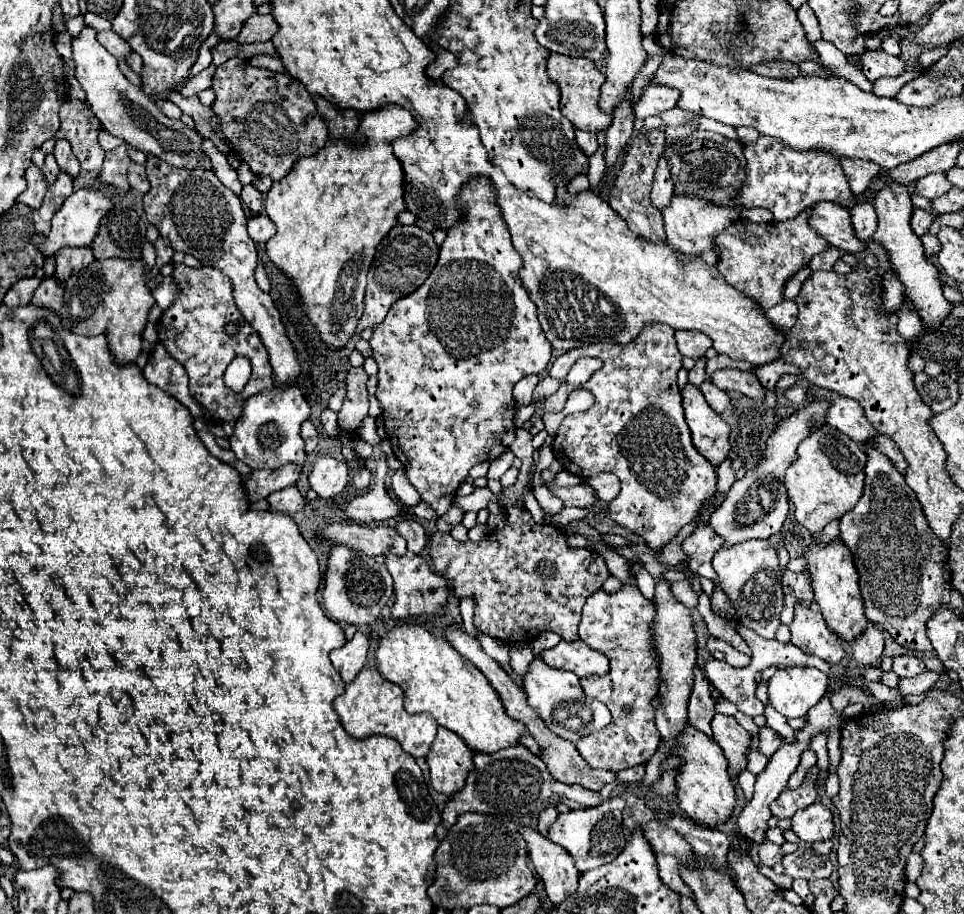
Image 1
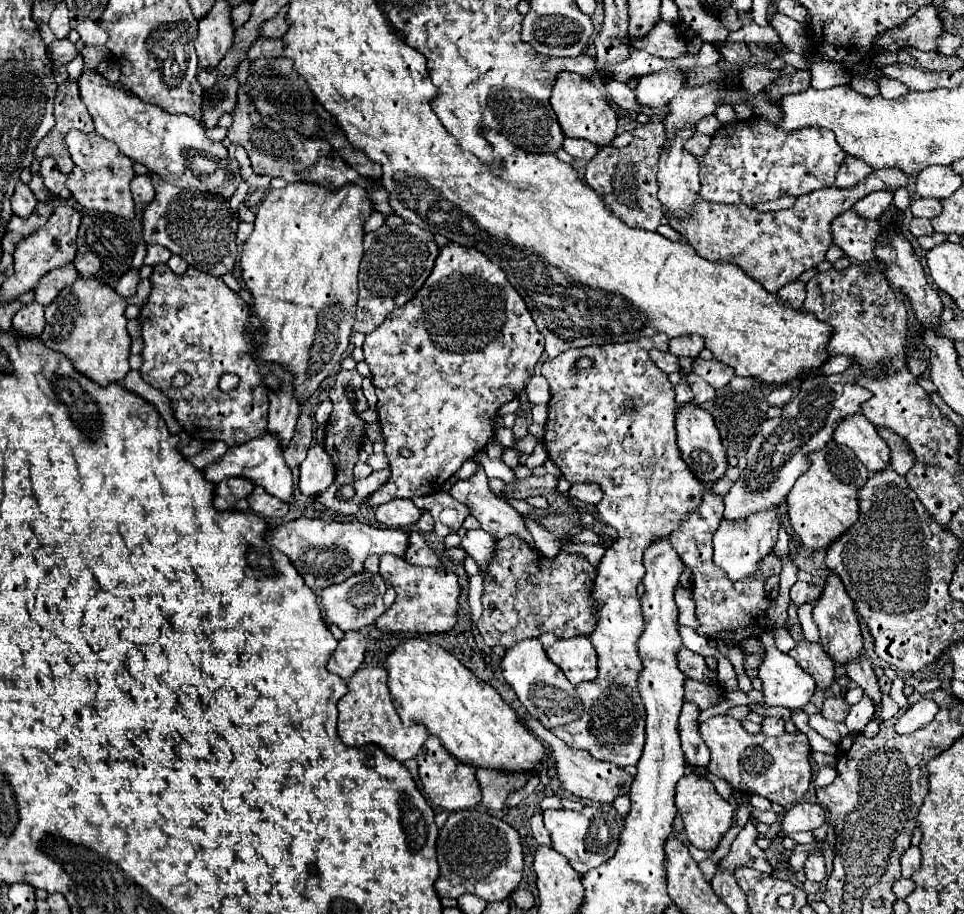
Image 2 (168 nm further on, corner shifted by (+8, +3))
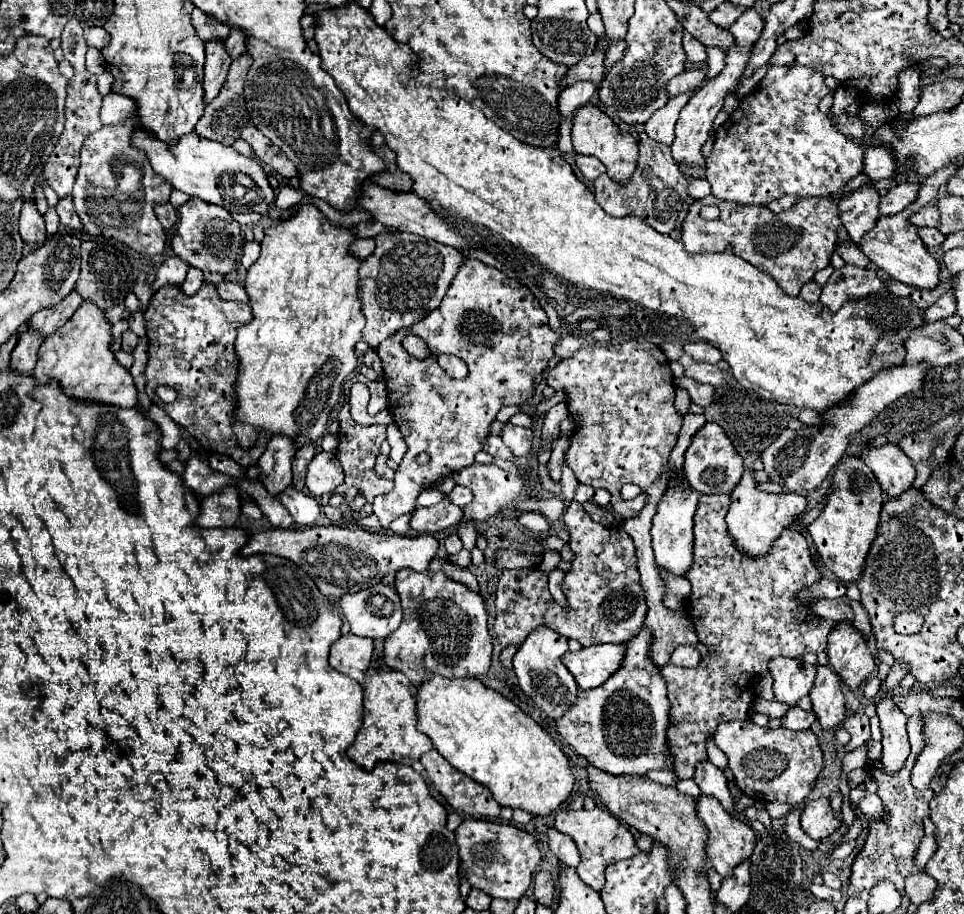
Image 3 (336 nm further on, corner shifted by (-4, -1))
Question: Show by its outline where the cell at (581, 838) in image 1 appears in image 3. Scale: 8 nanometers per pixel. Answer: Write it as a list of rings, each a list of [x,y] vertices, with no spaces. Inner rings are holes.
[[[596,806],[592,810],[562,810],[556,814],[556,830],[568,834],[576,842],[582,856],[582,862],[576,872],[580,880],[584,880],[586,886],[590,886],[596,892],[600,892],[604,886],[606,866],[618,860],[632,858],[640,852],[630,828],[624,826],[616,816],[612,816],[604,806]]]

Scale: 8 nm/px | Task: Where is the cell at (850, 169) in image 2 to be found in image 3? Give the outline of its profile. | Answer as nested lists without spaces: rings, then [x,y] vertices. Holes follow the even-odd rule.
[[[864,184],[860,190],[848,194],[838,204],[842,226],[846,228],[848,238],[854,244],[860,244],[862,236],[876,224],[876,218],[880,216],[878,204],[880,204],[880,194],[878,190],[870,188],[870,184]]]

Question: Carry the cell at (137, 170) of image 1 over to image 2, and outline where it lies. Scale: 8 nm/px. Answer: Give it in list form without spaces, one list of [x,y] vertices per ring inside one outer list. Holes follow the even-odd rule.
[[[138,176],[132,178],[132,198],[134,202],[144,202],[148,204],[150,198],[154,198],[154,186],[148,180],[148,176]]]

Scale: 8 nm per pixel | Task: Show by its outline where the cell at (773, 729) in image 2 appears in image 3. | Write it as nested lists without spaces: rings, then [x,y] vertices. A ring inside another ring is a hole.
[[[792,706],[788,714],[782,718],[782,726],[788,726],[792,730],[804,730],[810,728],[810,724],[812,724],[812,712],[806,712],[798,706]]]

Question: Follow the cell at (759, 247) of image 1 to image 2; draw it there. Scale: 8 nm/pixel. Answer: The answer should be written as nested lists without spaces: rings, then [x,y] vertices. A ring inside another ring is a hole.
[[[874,170],[864,182],[858,182],[852,188],[824,188],[814,190],[812,194],[800,196],[792,208],[776,212],[758,212],[748,206],[724,206],[700,200],[696,204],[696,214],[686,222],[672,220],[672,228],[682,232],[688,244],[710,262],[732,262],[740,266],[750,278],[760,282],[768,292],[776,294],[782,286],[794,282],[802,272],[820,264],[832,244],[830,222],[850,210],[860,198],[888,190],[896,192],[898,188],[908,186],[908,174],[904,170]]]

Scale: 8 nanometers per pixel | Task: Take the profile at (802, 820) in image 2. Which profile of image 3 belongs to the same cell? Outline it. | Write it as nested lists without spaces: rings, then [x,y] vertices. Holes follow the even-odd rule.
[[[828,796],[812,800],[804,806],[802,830],[808,836],[812,836],[814,840],[822,840],[822,838],[832,836],[840,828],[840,824],[842,824],[842,820],[834,814]]]

